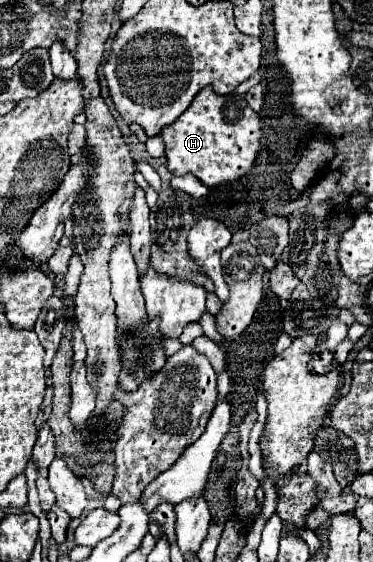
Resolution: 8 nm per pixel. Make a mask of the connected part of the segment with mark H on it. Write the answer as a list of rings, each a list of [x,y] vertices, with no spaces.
[[[210,86],[202,88],[188,110],[170,126],[162,128],[168,170],[174,176],[194,174],[206,186],[218,186],[244,176],[260,150],[260,116],[238,94],[218,96]]]

